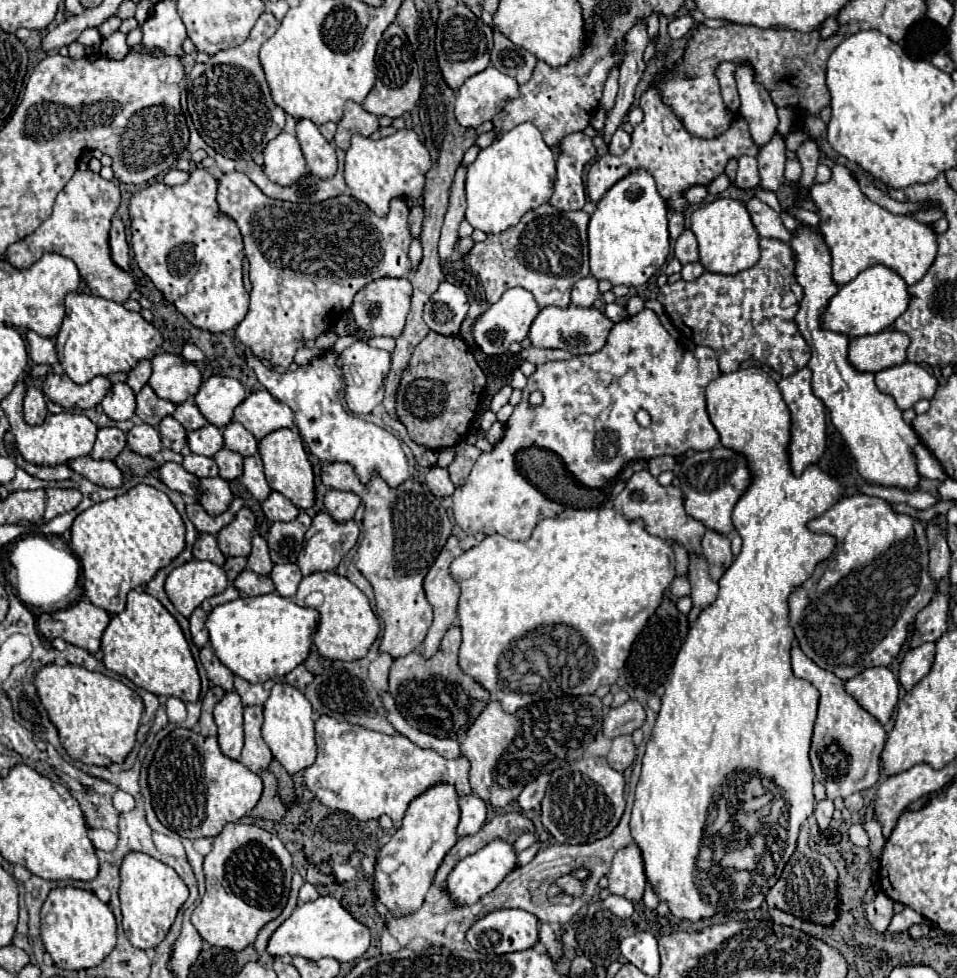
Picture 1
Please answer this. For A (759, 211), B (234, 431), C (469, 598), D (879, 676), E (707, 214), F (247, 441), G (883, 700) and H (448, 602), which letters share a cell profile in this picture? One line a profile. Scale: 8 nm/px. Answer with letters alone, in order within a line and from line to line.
A
B F
C
D G
E
H

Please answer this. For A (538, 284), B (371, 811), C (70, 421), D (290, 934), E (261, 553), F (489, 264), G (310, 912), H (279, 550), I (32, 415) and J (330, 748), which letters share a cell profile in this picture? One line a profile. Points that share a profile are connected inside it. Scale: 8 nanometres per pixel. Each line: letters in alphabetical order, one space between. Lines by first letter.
A F
B J
C
D G
E
H
I

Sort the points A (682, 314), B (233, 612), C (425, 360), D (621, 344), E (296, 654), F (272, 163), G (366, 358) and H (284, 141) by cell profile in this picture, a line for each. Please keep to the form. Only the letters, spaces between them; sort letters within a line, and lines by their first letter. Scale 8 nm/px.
A
B E
C
D
F H
G

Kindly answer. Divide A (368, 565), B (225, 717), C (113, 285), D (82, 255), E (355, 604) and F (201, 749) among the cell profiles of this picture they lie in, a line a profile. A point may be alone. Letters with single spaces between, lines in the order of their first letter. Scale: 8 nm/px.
A
B
C D
E
F

